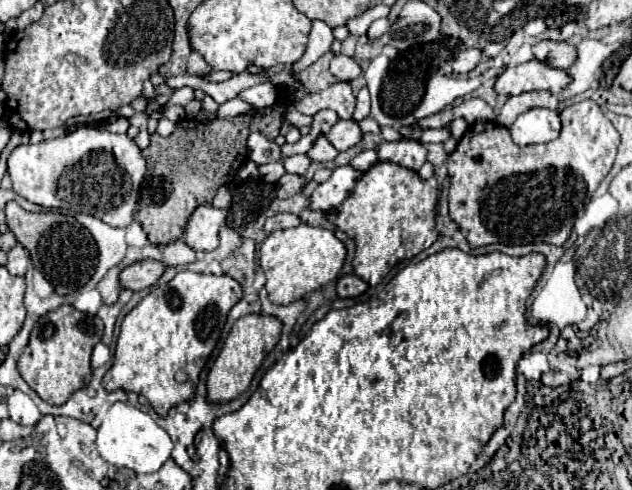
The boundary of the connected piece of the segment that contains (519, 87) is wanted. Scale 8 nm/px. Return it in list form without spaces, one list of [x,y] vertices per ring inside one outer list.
[[[532,59],[522,65],[506,67],[506,71],[498,77],[494,89],[500,95],[520,95],[524,91],[552,91],[552,95],[558,95],[572,77],[564,69],[548,67],[546,63]]]

